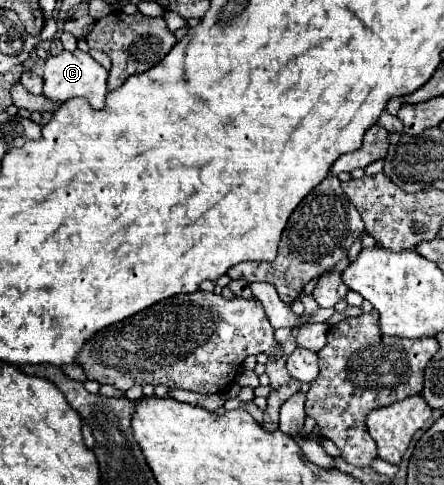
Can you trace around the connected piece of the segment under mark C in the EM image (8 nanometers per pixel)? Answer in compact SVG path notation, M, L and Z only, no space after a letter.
M79 49L75 51L61 51L57 55L51 55L45 61L45 73L43 73L45 89L43 95L49 99L73 99L73 97L85 97L91 107L101 109L105 105L105 95L107 95L107 71L89 55Z

